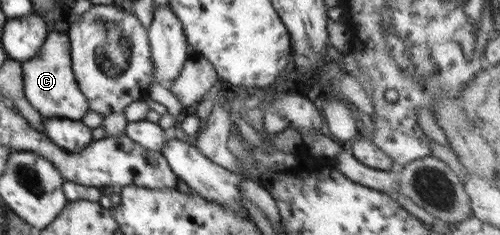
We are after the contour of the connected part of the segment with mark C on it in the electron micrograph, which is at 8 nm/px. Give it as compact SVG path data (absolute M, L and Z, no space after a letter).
M50 31L39 53L21 63L23 68L24 96L44 120L60 118L82 121L90 110L86 96L82 94L72 68L71 44L68 34Z

